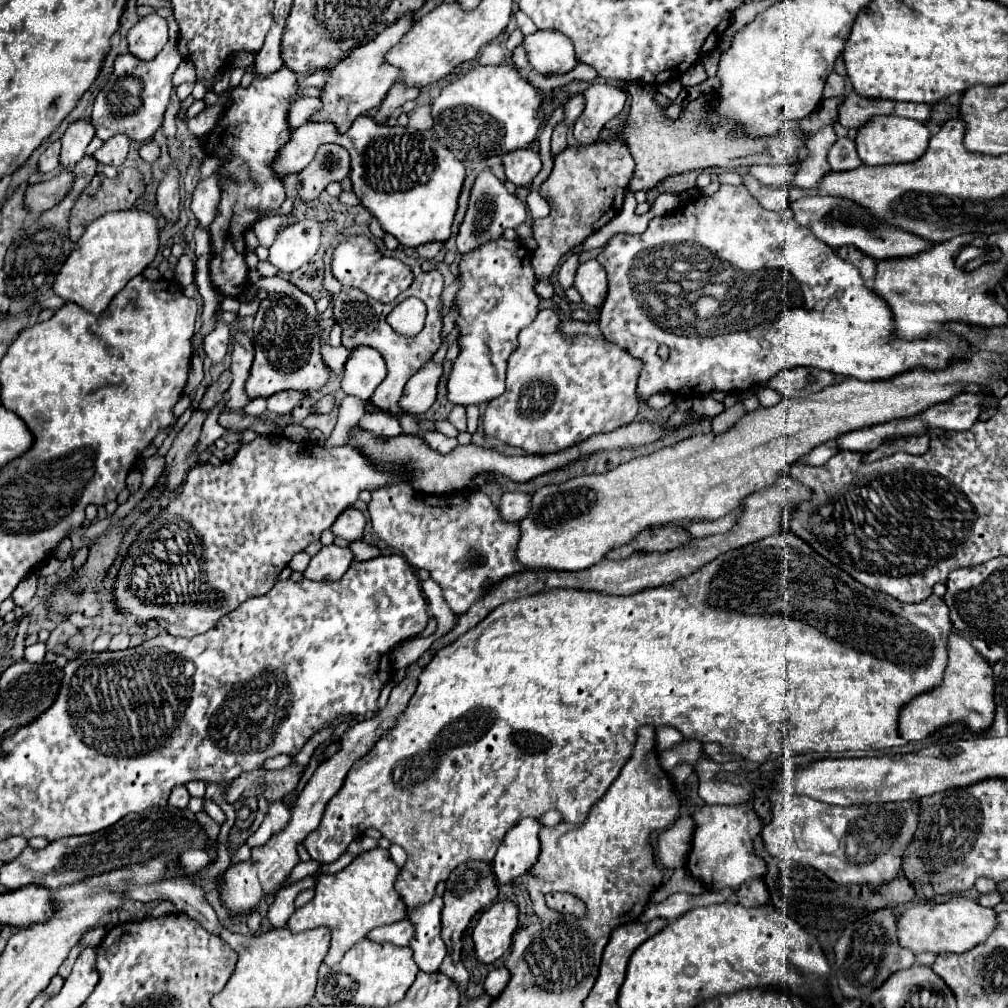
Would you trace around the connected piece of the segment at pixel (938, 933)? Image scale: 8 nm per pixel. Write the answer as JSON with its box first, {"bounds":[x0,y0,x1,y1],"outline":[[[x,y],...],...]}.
{"bounds":[898,897,998,953],"outline":[[[952,897],[944,903],[924,903],[910,907],[898,919],[898,939],[902,947],[908,947],[914,953],[964,953],[978,943],[984,943],[988,935],[996,929],[998,917],[990,907],[982,907],[978,901],[968,897]]]}

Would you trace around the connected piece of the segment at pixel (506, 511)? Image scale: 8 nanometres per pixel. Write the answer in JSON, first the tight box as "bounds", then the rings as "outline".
{"bounds":[498,493,530,521],"outline":[[[504,493],[498,503],[498,513],[502,521],[520,521],[526,517],[526,509],[530,505],[530,495],[524,493]]]}

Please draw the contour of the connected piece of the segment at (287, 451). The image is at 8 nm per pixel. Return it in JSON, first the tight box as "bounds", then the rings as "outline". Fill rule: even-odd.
{"bounds":[114,435,396,637],"outline":[[[266,435],[244,443],[230,461],[224,461],[218,467],[212,463],[196,465],[188,471],[178,497],[170,501],[158,519],[142,529],[132,543],[128,557],[122,561],[114,591],[116,603],[120,611],[136,615],[138,621],[156,619],[170,635],[194,637],[206,633],[218,619],[226,617],[246,599],[266,595],[278,581],[280,571],[290,563],[292,555],[320,539],[322,531],[332,527],[336,517],[358,499],[360,491],[372,491],[388,483],[396,483],[394,473],[376,469],[350,445],[320,447],[308,439],[294,443],[282,435]],[[176,539],[184,539],[190,551],[190,563],[182,563],[186,569],[184,577],[172,573],[172,543],[178,543]],[[136,559],[142,561],[142,589],[146,589],[142,599],[136,595],[136,585],[132,581]]]}

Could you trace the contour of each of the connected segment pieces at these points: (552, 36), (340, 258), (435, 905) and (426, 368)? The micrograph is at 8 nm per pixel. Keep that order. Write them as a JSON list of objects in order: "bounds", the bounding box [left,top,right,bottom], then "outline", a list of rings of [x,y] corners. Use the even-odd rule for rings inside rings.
[{"bounds":[524,31,578,75],"outline":[[[536,31],[524,37],[524,47],[530,65],[542,75],[568,73],[578,63],[570,39],[558,31]]]},{"bounds":[332,235,412,303],"outline":[[[360,235],[348,237],[334,249],[332,273],[340,283],[344,283],[348,287],[356,287],[380,303],[394,301],[402,293],[404,283],[412,281],[412,271],[408,265],[404,265],[402,261],[398,261],[394,257],[384,257],[372,241],[368,241],[366,237],[360,237]]]},{"bounds":[410,895,446,973],"outline":[[[435,895],[428,905],[420,907],[410,917],[416,927],[416,935],[410,947],[414,951],[416,965],[424,973],[438,971],[446,955],[446,945],[440,937],[440,909],[442,909],[442,897]]]},{"bounds":[400,359,442,415],"outline":[[[428,359],[406,383],[404,395],[400,399],[402,413],[422,415],[430,409],[430,405],[436,401],[436,387],[442,375],[442,363],[436,363],[434,359]]]}]

